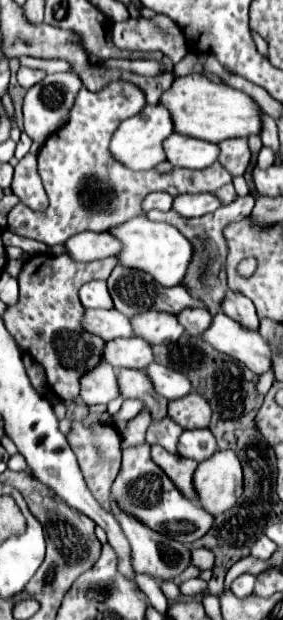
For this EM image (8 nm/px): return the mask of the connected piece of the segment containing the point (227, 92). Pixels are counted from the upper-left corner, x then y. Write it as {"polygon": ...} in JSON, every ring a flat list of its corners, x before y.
{"polygon":[[201,74,175,78,159,104,169,108,169,114,173,116,173,130,183,136,193,136,217,144,227,138,241,138,261,132,261,110,253,98,231,86,213,84]]}

